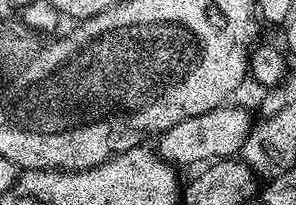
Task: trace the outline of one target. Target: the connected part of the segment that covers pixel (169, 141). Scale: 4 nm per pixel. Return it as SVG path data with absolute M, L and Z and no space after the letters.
M222 104L205 114L187 116L183 122L162 133L157 142L160 159L173 166L187 166L236 157L243 149L245 138L251 133L253 119L245 109L229 105Z

